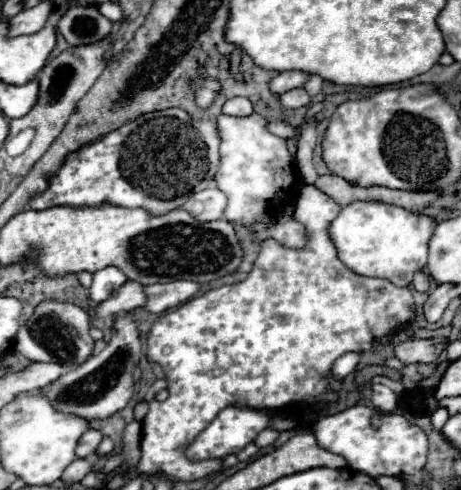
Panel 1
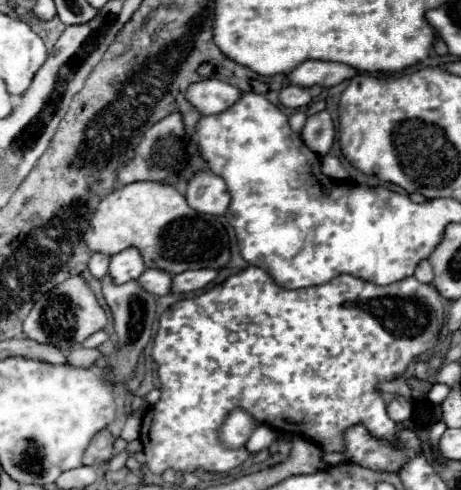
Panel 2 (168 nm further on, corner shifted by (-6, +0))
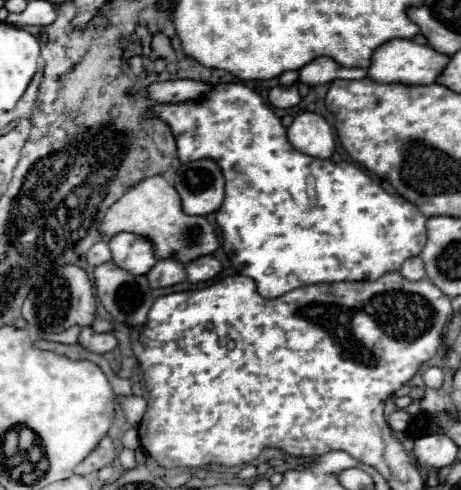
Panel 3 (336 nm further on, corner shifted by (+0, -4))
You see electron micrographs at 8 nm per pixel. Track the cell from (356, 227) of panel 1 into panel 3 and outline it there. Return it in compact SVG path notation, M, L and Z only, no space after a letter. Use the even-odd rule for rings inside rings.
M240 83L216 85L210 91L208 99L194 101L194 103L180 103L180 105L154 105L150 109L150 113L160 117L162 121L166 121L170 125L170 129L176 137L178 157L180 157L182 163L190 163L190 161L198 161L198 159L214 159L218 163L218 167L222 169L224 179L226 179L226 197L224 197L222 207L216 211L216 221L222 229L224 253L228 255L232 265L238 269L238 273L242 273L242 275L256 281L258 293L266 299L276 299L276 297L282 297L282 295L290 293L292 289L298 289L298 287L304 287L304 285L314 285L314 283L376 281L376 279L380 279L382 275L386 275L390 271L400 271L402 263L410 257L420 255L422 247L426 245L426 221L428 219L422 215L422 211L418 211L418 207L414 203L406 201L400 195L386 193L378 183L374 183L370 179L370 175L366 175L354 163L332 163L330 159L324 161L324 159L316 159L316 157L310 157L310 155L304 155L304 153L296 151L286 139L286 127L282 125L280 117L276 117L272 108L264 103L262 97L246 85L240 85Z

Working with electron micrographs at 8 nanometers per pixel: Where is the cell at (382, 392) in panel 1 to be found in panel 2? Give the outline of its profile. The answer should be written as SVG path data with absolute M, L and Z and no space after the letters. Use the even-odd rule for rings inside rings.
M396 397L390 405L388 405L388 415L392 421L396 423L404 423L412 417L412 403L404 397Z

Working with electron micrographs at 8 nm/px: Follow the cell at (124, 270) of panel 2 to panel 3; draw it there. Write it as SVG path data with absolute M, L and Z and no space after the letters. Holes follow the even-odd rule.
M118 233L108 241L114 265L130 271L132 275L146 275L154 267L156 257L152 253L152 243L134 233Z

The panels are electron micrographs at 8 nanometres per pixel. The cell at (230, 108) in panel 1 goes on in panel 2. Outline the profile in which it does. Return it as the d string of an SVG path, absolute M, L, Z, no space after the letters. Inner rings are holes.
M220 79L196 81L186 89L188 103L192 103L202 115L214 115L228 109L236 103L236 95L240 95L240 91Z

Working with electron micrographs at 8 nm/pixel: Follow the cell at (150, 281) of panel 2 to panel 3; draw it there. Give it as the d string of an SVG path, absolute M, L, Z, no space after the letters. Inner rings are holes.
M164 259L158 261L148 273L146 279L150 279L152 289L162 289L162 287L172 287L176 283L184 281L184 265L174 261L174 259Z

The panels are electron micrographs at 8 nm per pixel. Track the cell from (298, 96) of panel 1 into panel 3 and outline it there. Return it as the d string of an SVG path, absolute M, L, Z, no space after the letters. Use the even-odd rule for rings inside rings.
M276 85L274 89L270 89L268 93L268 101L272 107L278 107L278 109L290 109L294 105L300 103L300 93L298 93L298 87L296 85Z

